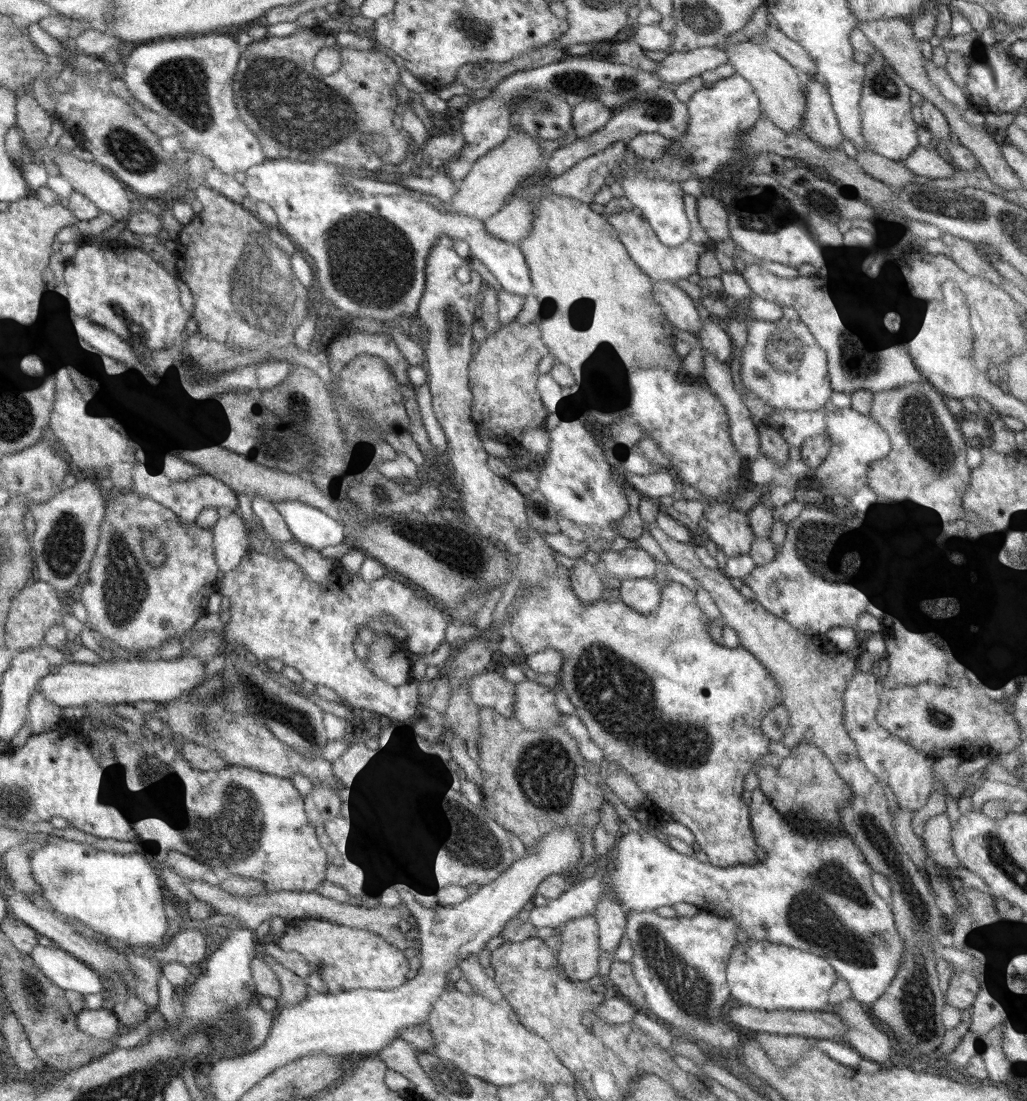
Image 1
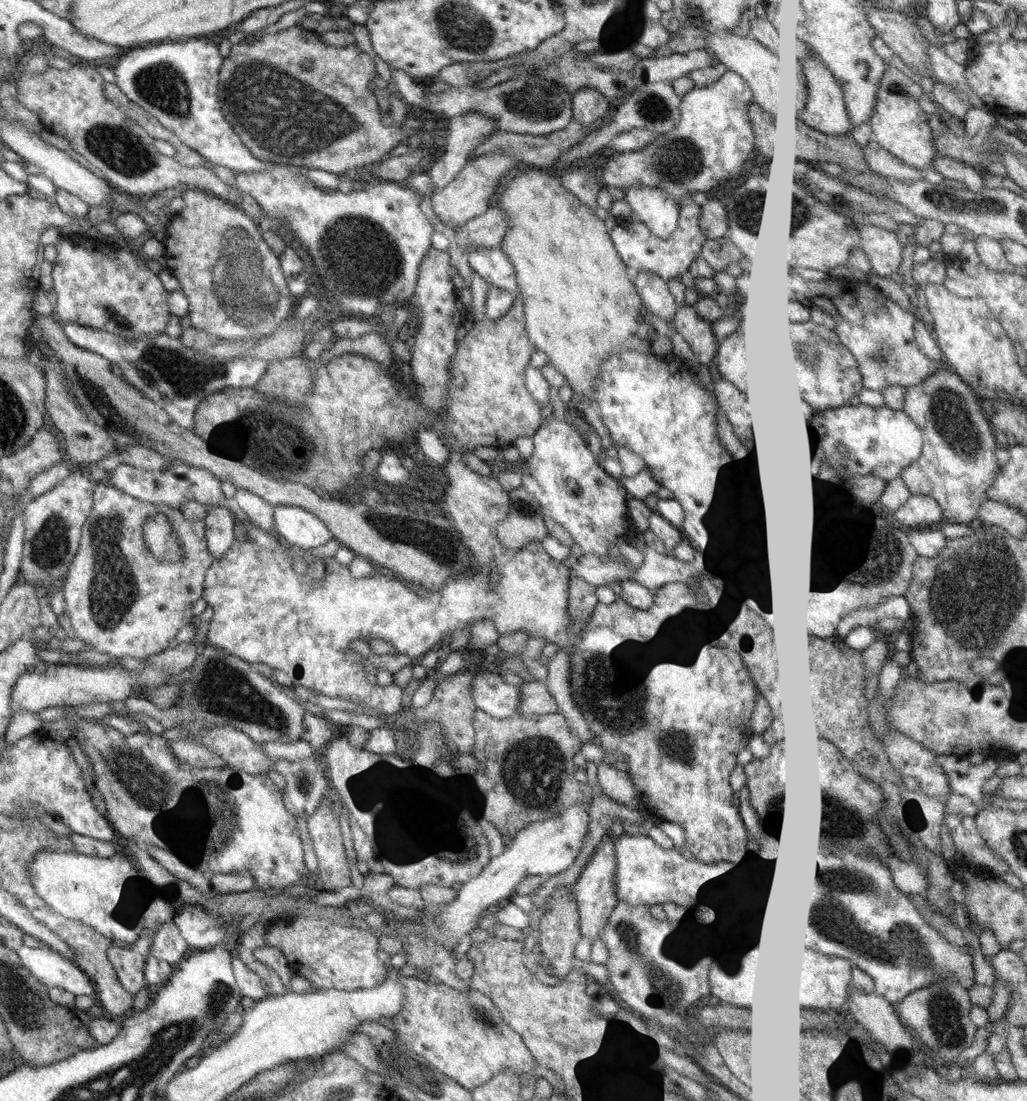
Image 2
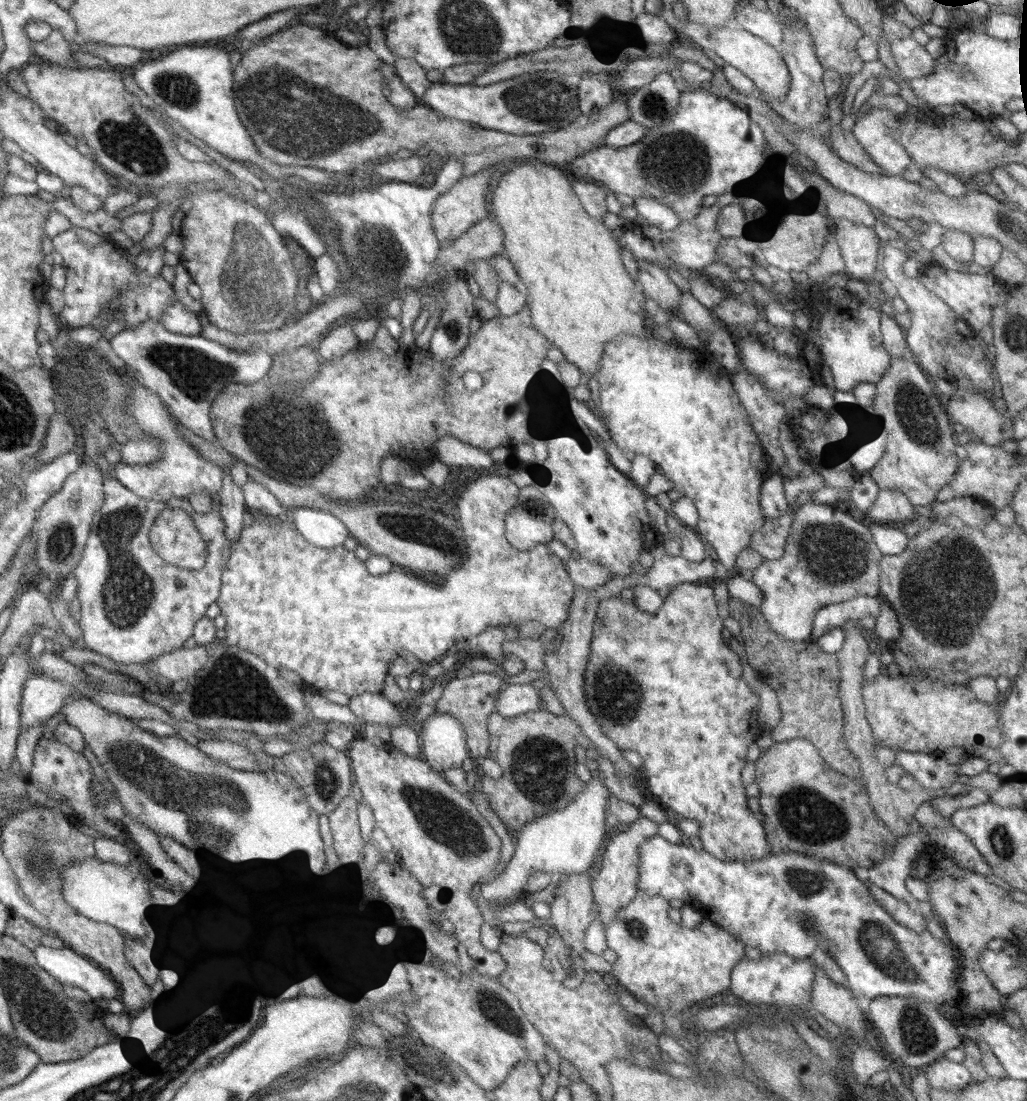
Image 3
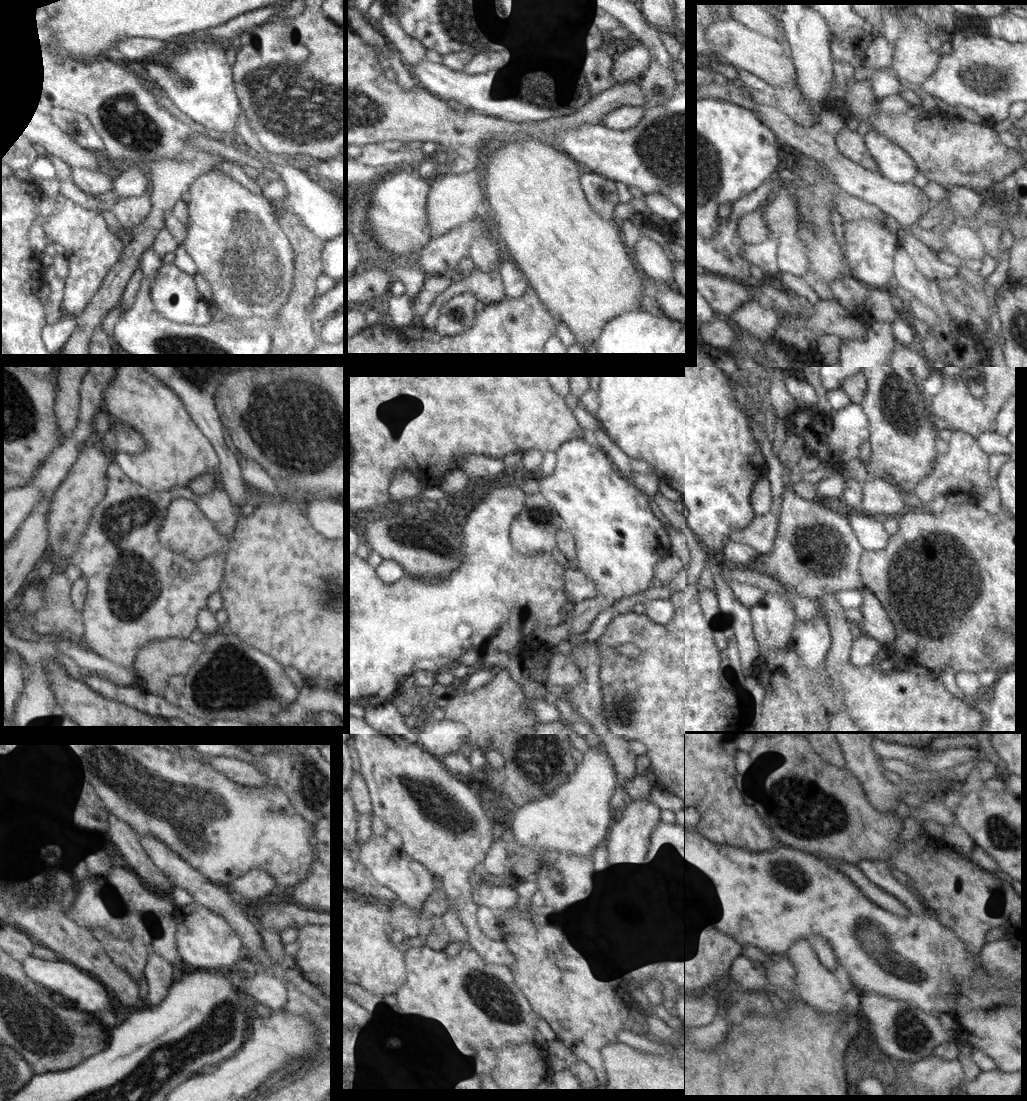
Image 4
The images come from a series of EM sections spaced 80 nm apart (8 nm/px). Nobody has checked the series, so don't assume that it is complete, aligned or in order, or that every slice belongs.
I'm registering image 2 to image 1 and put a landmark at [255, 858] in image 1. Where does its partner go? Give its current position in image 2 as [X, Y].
[235, 858]

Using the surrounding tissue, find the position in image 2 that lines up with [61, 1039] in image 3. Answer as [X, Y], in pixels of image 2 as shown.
[46, 1039]

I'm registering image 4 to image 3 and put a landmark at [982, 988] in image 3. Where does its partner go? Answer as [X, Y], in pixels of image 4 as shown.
[976, 981]

